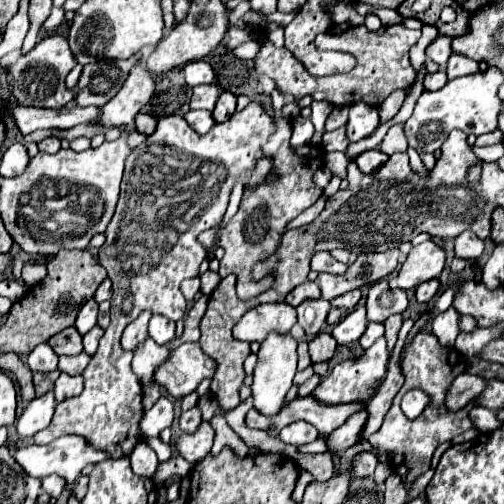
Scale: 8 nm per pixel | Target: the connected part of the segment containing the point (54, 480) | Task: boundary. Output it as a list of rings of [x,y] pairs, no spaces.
[[[50,475],[50,477],[42,479],[42,491],[46,491],[50,497],[58,497],[62,493],[64,485],[66,485],[66,481],[58,475]]]

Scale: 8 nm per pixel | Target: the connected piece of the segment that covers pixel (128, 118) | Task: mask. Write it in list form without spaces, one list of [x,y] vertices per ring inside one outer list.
[[[134,65],[122,89],[100,107],[100,115],[92,121],[92,125],[100,123],[104,127],[126,129],[134,125],[136,113],[150,101],[154,95],[154,77],[142,69],[142,65]]]

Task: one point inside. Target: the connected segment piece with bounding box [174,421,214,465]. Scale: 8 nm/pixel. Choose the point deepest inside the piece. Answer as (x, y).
(192, 446)

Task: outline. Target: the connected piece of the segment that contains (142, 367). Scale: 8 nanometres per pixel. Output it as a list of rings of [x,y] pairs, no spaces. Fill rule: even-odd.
[[[146,339],[140,347],[136,347],[136,355],[132,361],[132,369],[134,373],[140,377],[142,383],[148,383],[154,375],[154,369],[160,365],[160,361],[166,361],[166,355],[170,351],[166,347],[154,345],[154,341]]]

